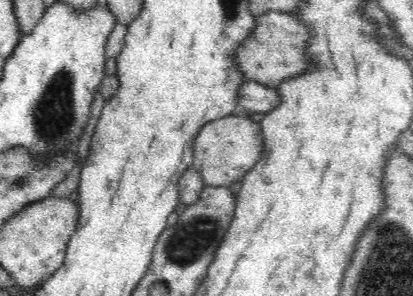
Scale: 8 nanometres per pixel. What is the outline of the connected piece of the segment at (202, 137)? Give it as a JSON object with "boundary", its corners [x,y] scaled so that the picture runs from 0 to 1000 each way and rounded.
{"boundary":[[[574,378],[489,426],[470,470],[470,547],[462,561],[489,591],[496,625],[550,632],[562,615],[588,608],[600,574],[634,527],[637,503],[632,419],[610,409],[603,385]]]}

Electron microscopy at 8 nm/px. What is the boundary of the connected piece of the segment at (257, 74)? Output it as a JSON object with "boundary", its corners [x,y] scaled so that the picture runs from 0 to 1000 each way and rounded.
{"boundary":[[[649,41],[642,54],[620,57],[620,88],[605,122],[571,162],[567,206],[591,267],[668,301],[688,270],[751,236],[751,193],[741,186],[746,142],[751,98],[722,64],[719,47]]]}

